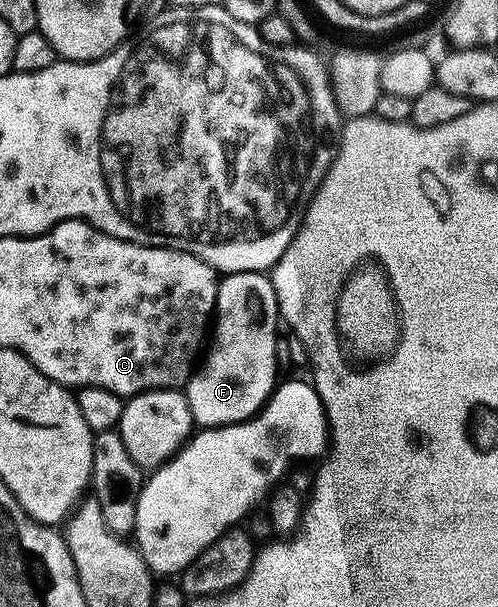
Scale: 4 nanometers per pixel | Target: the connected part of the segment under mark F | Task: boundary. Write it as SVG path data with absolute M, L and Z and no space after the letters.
M230 272L220 277L211 343L183 389L198 429L221 428L225 424L237 426L253 419L265 407L279 380L275 358L275 344L279 337L277 324L277 299L268 275Z

